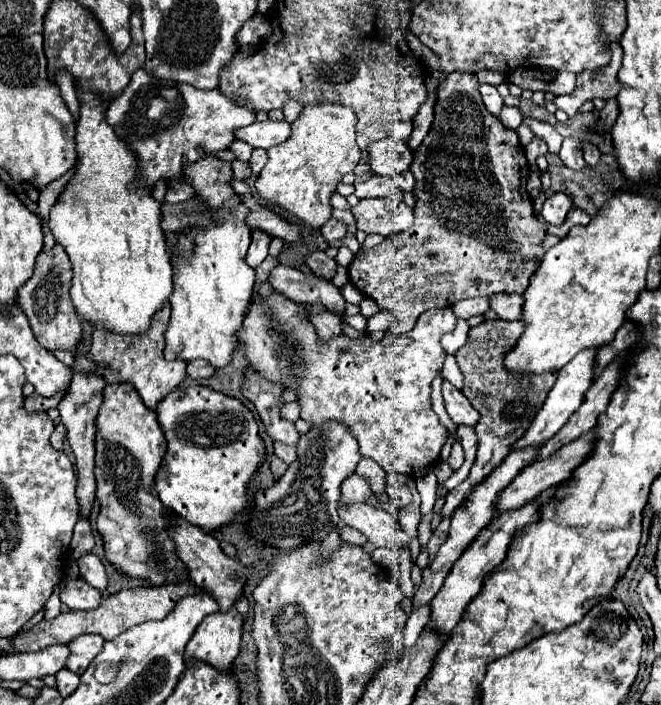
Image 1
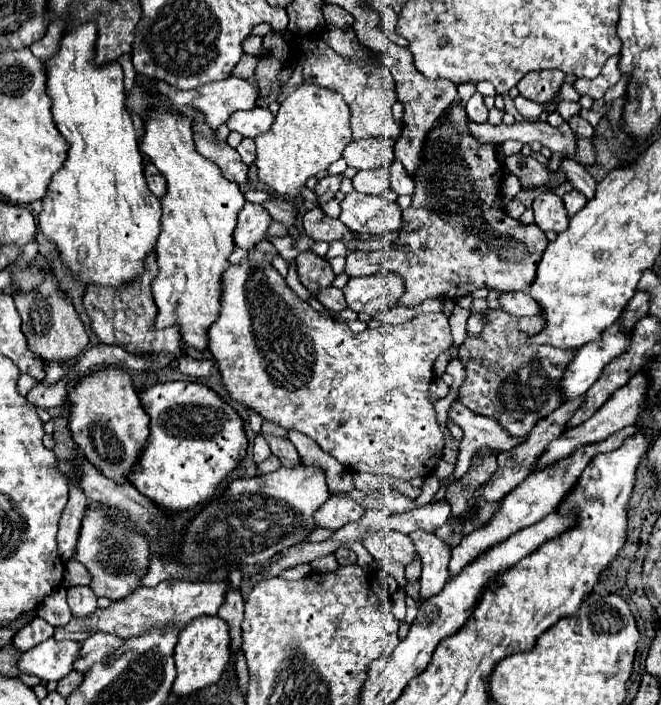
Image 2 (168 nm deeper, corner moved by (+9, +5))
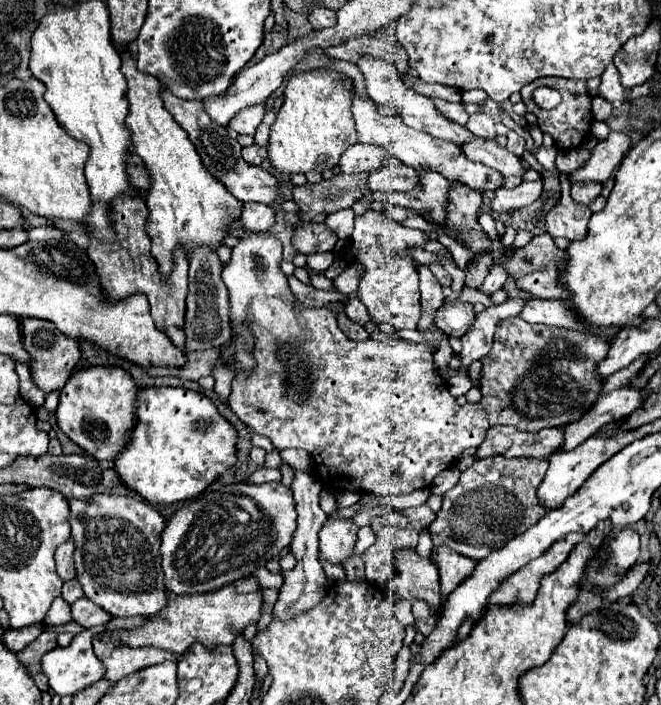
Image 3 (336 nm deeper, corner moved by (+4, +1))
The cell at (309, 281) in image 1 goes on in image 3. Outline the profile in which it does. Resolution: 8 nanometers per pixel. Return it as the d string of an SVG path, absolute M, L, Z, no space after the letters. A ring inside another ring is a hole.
M347 299L347 303L345 303L345 313L347 313L347 317L349 317L351 321L355 321L355 323L359 323L359 325L365 325L367 321L371 321L369 315L367 315L365 305L363 305L361 301L357 301L357 299Z

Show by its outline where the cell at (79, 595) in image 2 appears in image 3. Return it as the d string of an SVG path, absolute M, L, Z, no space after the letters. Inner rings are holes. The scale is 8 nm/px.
M85 597L77 599L71 605L71 613L73 613L73 621L77 621L85 629L91 629L95 625L105 625L111 619L107 611L101 611L101 607L97 607L91 599Z

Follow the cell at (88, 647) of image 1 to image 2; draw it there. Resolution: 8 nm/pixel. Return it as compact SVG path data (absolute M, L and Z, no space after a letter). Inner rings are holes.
M96 633L96 635L90 635L88 641L82 643L82 649L80 649L80 659L76 661L76 671L90 671L90 667L94 663L106 663L114 651L118 647L124 645L124 639L116 637L116 635L102 635L102 633Z

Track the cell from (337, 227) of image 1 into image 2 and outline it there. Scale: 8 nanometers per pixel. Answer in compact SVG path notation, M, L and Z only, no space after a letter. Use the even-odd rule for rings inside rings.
M314 207L304 215L304 233L314 241L330 243L330 241L342 239L342 235L346 233L346 227L338 219L326 217L320 207Z

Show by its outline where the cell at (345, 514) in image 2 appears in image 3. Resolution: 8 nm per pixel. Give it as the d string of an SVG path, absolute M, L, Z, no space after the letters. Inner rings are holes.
M327 519L319 531L319 555L331 563L343 563L353 555L353 545L359 527L353 519Z

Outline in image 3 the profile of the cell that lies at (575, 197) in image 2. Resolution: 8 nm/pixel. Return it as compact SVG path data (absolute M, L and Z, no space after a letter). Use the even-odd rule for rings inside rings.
M573 183L571 185L571 197L573 197L573 201L577 201L581 205L589 205L599 193L601 193L599 183Z

